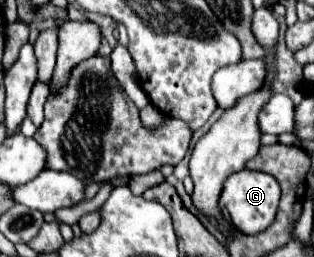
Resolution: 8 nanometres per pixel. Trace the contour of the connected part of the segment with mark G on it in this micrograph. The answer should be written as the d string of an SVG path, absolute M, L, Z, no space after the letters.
M244 168L240 172L234 172L224 182L224 188L222 188L222 194L220 194L220 208L222 208L222 214L224 214L226 220L230 216L230 224L236 232L258 234L274 222L278 200L280 200L280 186L270 174Z

